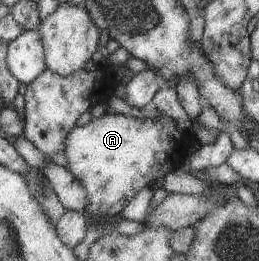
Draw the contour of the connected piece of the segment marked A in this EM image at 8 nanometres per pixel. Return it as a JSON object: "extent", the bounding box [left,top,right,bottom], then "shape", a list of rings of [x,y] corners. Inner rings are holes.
{"extent":[63,113,192,219],"shape":[[[104,113],[99,118],[93,118],[83,126],[75,126],[66,138],[66,148],[63,150],[67,160],[65,168],[78,180],[85,189],[88,203],[84,209],[87,217],[114,219],[119,217],[121,210],[143,188],[153,186],[157,178],[163,178],[182,164],[186,159],[192,134],[188,127],[181,127],[169,116],[162,113],[155,118],[132,118],[121,114]]]}

